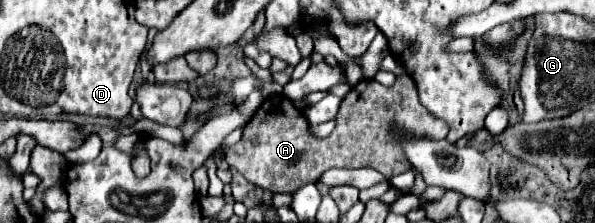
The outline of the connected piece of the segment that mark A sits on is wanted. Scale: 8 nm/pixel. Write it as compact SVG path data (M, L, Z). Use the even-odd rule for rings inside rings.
M407 74L397 76L393 86L383 86L371 78L361 80L351 90L351 112L347 112L347 118L337 118L337 122L341 120L345 122L345 130L335 126L331 136L317 138L311 134L305 114L287 96L269 96L243 130L241 140L227 148L225 162L263 190L293 194L307 182L317 182L329 168L367 166L381 172L387 180L411 170L413 166L407 162L399 140L391 134L391 126L401 126L415 138L443 140L447 136L447 122L435 118L419 102L417 86Z

